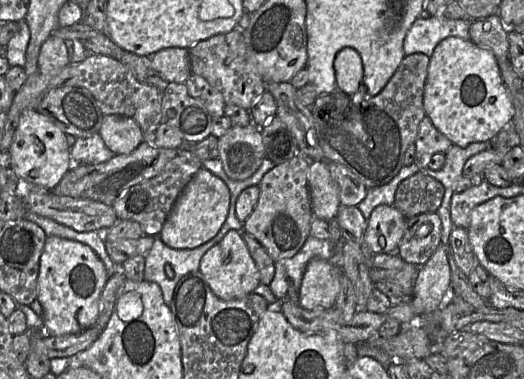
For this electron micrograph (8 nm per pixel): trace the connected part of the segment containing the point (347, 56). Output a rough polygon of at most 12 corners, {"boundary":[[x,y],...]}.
{"boundary":[[353,48],[337,53],[333,67],[341,94],[356,92],[362,61]]}

